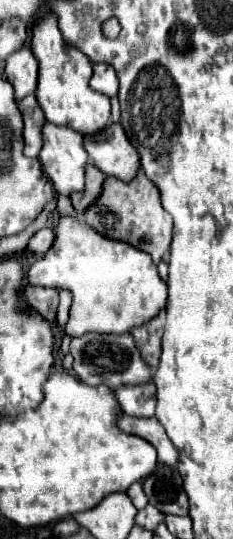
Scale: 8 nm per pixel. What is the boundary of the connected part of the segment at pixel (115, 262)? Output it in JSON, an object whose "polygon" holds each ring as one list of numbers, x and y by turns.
{"polygon":[[71,217,59,219,53,247,31,265,27,279,31,285,65,287,73,293,73,309,65,325,65,333,73,337,89,331,129,333,165,309,167,299,167,285,145,251,123,241,105,239,83,221]]}

